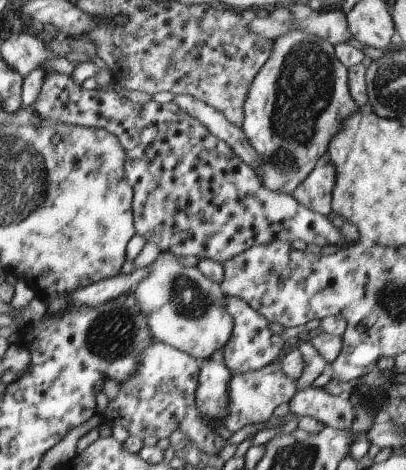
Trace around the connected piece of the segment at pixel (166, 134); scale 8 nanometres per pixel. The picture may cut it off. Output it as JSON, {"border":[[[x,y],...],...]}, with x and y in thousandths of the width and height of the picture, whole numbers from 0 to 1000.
{"border":[[[116,149],[108,153],[101,194],[76,221],[76,232],[101,253],[126,262],[254,274],[293,300],[308,323],[303,377],[325,406],[333,498],[347,500],[362,517],[384,521],[397,536],[525,551],[549,562],[623,521],[653,521],[672,511],[712,519],[724,509],[741,509],[754,519],[771,517],[788,526],[835,521],[852,528],[867,519],[803,460],[771,453],[766,445],[732,432],[717,413],[653,402],[626,360],[569,326],[569,315],[552,300],[520,287],[490,255],[446,236],[426,215],[397,221],[367,213],[342,223],[264,185],[239,181],[236,187],[209,191],[175,162]]]}

